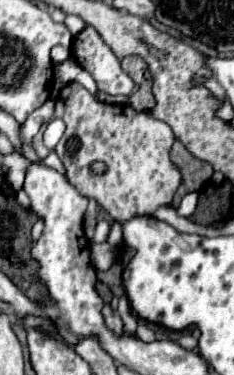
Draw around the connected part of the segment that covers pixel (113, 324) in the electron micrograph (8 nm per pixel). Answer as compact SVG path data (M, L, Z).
M104 305L102 315L104 315L104 323L106 323L106 327L108 327L110 331L114 331L114 333L120 337L120 333L122 333L122 321L120 321L118 313L114 313L110 305Z

